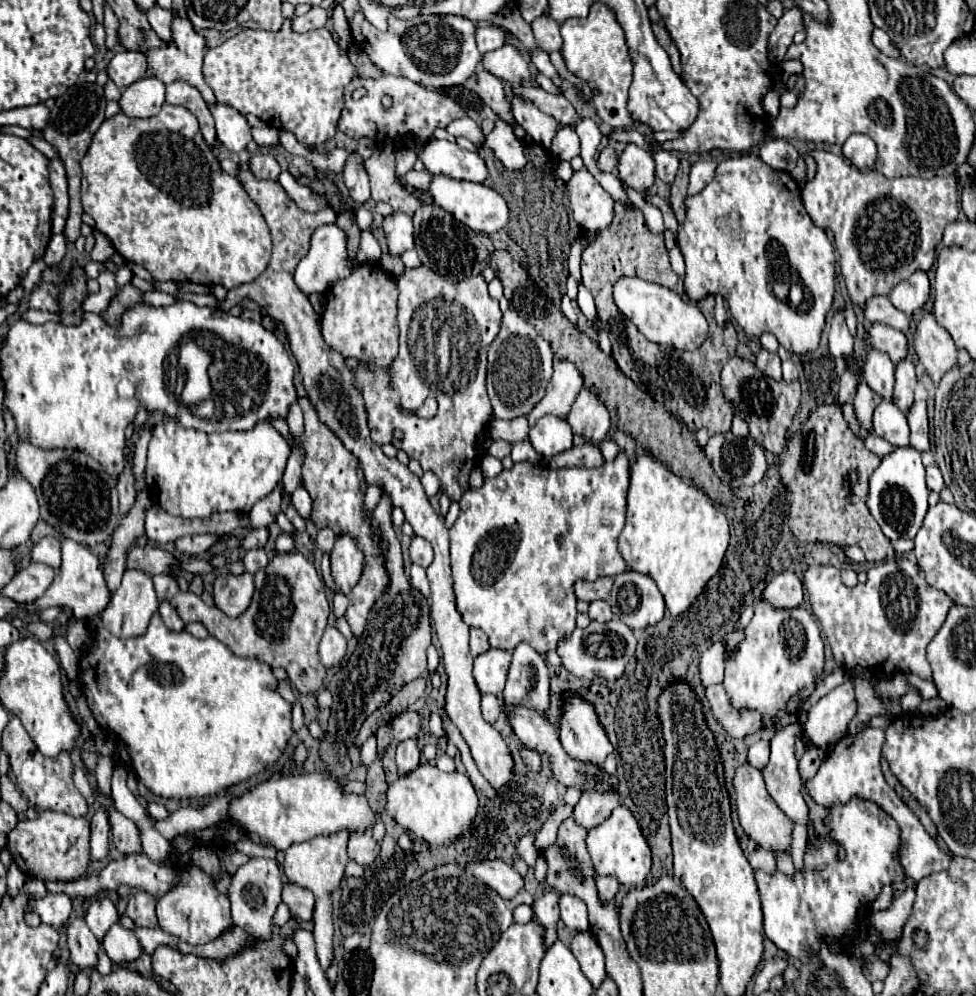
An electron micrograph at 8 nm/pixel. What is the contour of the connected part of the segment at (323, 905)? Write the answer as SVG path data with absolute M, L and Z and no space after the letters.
M341 829L333 835L317 835L309 841L293 843L285 851L285 861L283 861L283 873L287 875L287 879L295 885L311 889L315 899L317 899L315 913L313 913L313 923L315 923L313 935L315 935L315 941L317 941L317 955L319 955L323 969L327 969L331 965L333 951L335 951L333 949L333 923L331 923L331 895L339 887L339 881L345 873L345 865L349 861L347 851L345 851L347 839L349 839L347 829Z

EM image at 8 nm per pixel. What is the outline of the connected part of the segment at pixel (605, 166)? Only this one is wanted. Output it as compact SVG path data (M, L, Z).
M605 147L605 149L599 153L599 157L597 157L597 167L599 167L599 171L603 171L603 173L615 171L615 163L617 163L617 155L615 155L615 151L613 151L611 147Z

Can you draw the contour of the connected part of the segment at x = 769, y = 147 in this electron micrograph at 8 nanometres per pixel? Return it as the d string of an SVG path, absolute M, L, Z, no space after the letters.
M767 139L759 147L759 157L779 171L791 171L797 163L797 149L791 143L785 143L785 139Z

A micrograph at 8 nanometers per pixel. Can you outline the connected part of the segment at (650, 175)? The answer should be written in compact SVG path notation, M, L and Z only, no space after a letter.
M627 145L625 151L619 155L617 163L617 177L627 187L643 193L653 185L655 179L655 161L653 155L637 145Z

